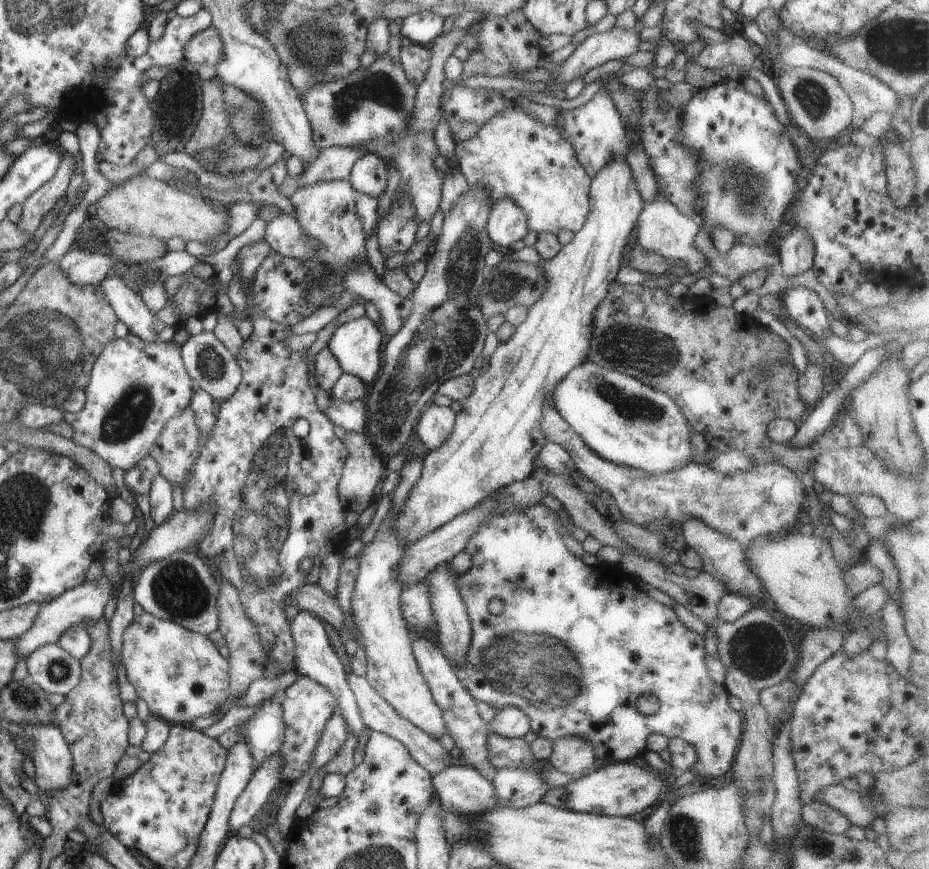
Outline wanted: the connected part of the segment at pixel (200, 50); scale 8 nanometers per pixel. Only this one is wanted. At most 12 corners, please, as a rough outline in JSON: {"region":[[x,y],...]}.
{"region":[[212,25],[185,44],[192,64],[216,66],[223,42]]}

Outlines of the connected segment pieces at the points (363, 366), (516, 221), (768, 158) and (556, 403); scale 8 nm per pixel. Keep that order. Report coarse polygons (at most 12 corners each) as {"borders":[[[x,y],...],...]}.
{"borders":[[[364,315],[327,343],[343,372],[368,389],[382,368],[382,333]],[[510,197],[491,208],[487,231],[508,248],[529,231],[525,210]],[[697,89],[698,216],[779,254],[803,160],[765,94]],[[588,359],[550,402],[589,449],[664,473],[700,461],[668,394]]]}

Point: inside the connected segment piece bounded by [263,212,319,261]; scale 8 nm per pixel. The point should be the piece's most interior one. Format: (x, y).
(285, 235)

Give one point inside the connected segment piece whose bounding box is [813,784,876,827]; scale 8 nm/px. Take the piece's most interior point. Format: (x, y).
(842, 799)

